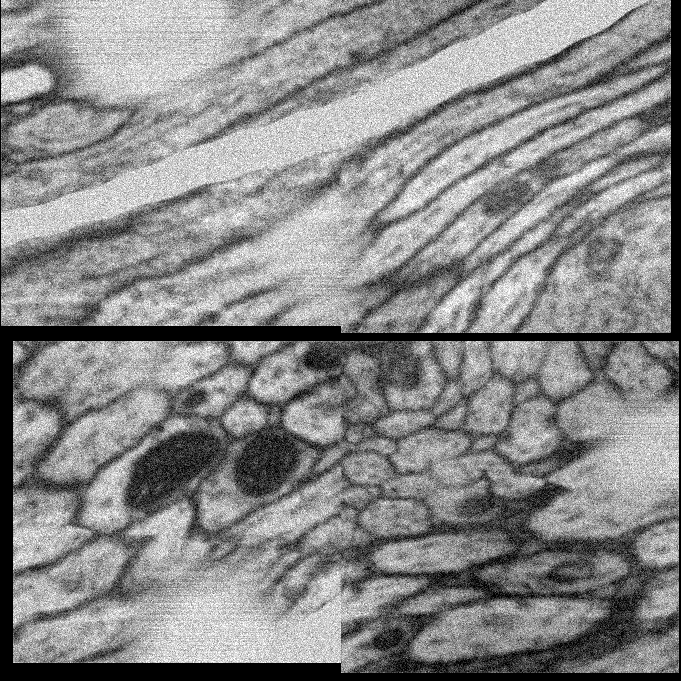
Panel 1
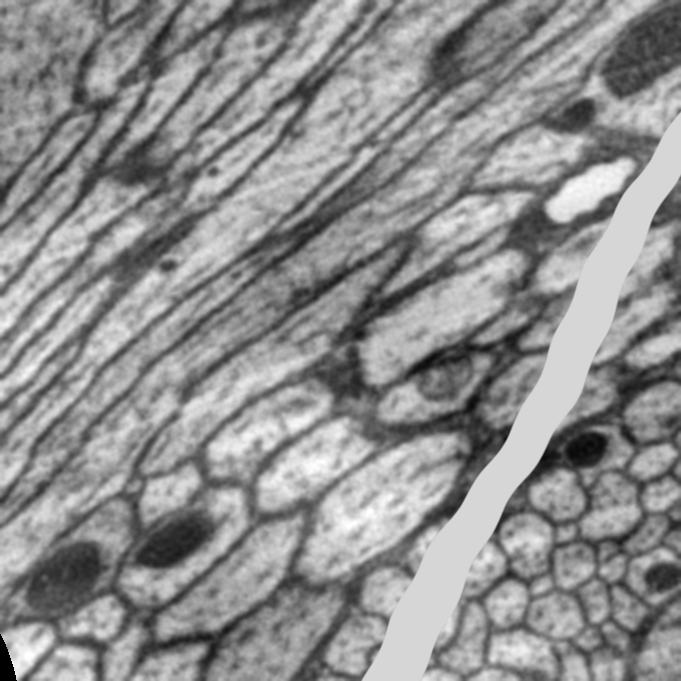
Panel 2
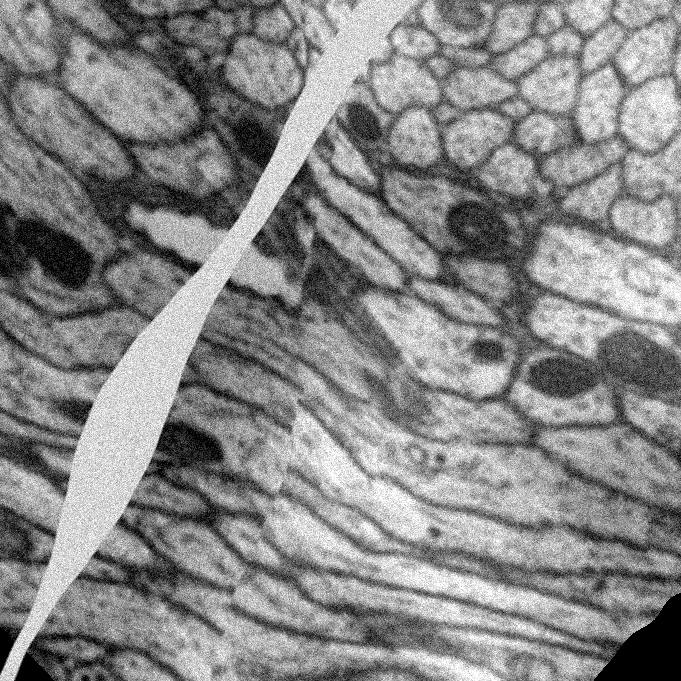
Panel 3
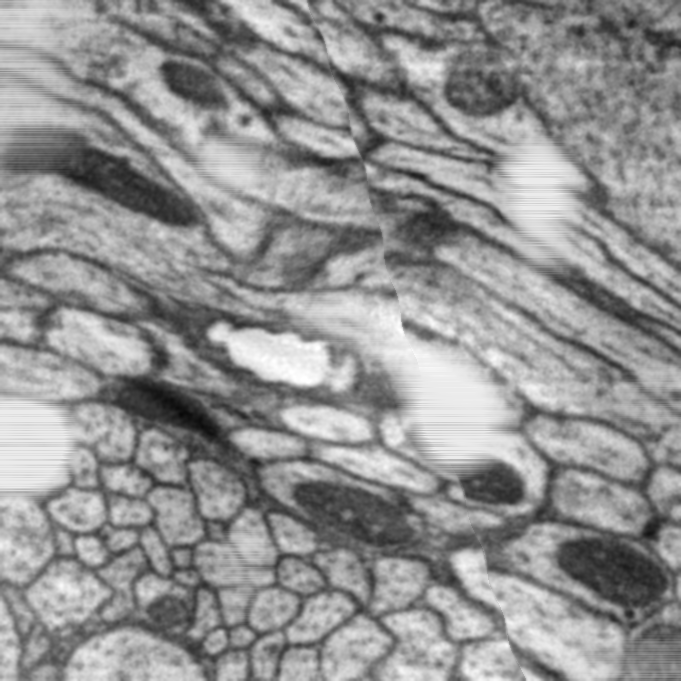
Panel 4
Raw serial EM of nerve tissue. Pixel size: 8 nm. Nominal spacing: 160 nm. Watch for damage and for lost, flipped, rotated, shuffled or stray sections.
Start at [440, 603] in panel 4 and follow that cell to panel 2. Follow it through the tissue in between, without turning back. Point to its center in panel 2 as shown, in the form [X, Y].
[348, 651]

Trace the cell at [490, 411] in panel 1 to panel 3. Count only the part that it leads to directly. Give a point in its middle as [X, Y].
[468, 88]

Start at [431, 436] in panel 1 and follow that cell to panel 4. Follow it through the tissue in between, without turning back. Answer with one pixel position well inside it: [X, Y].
[176, 517]

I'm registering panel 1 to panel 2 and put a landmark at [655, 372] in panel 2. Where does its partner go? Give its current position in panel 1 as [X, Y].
[391, 549]

